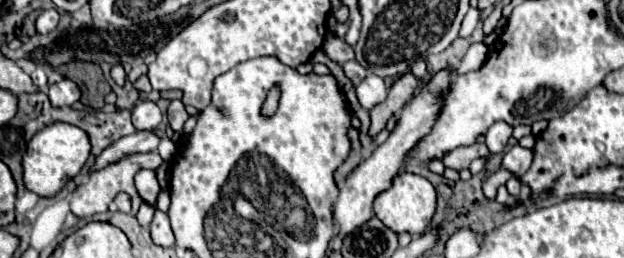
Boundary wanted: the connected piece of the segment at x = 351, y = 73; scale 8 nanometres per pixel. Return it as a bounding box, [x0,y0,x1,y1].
[342,61,368,85]

